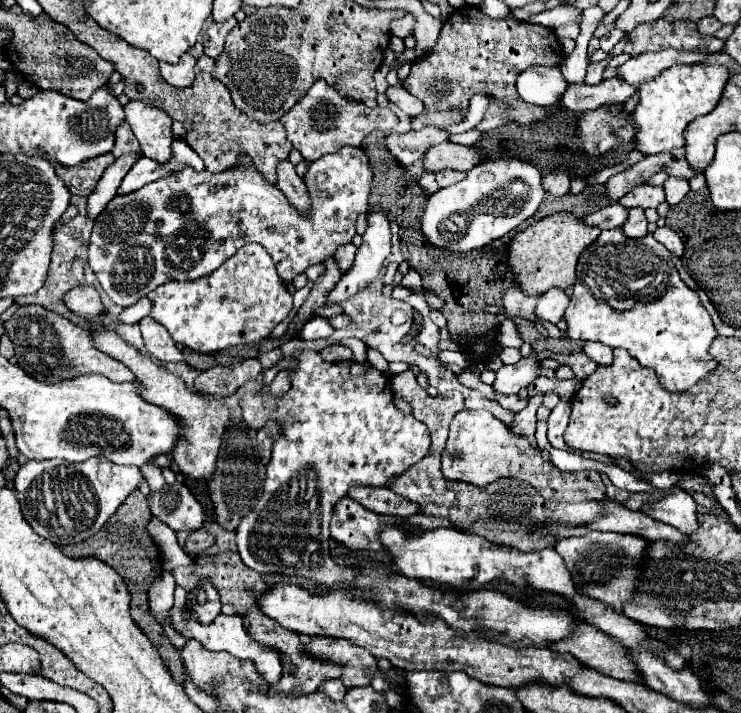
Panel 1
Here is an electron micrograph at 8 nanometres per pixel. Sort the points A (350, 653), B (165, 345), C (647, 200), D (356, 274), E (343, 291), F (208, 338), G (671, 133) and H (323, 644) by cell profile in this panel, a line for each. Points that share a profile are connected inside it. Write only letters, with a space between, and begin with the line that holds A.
A H
B
C
D E
F
G

